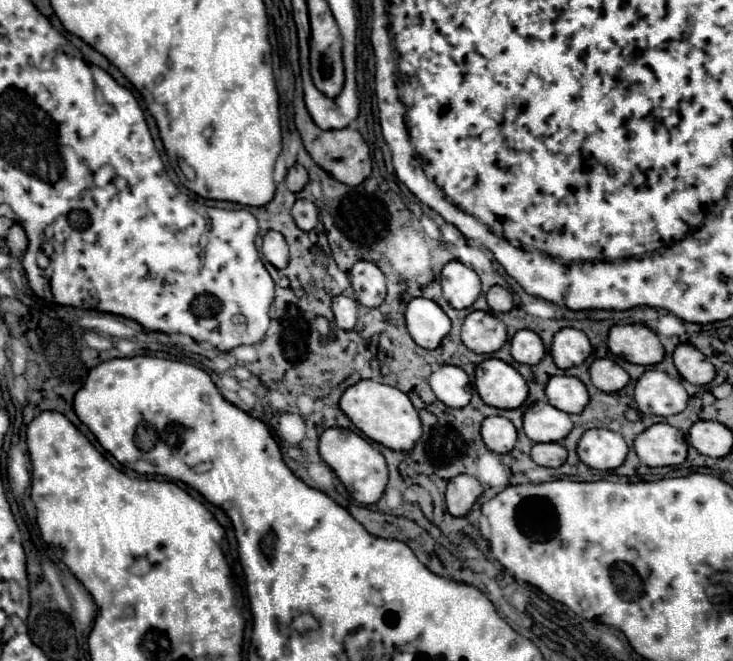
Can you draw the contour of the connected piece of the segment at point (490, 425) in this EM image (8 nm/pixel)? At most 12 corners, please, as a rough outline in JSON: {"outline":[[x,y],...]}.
{"outline":[[487,417],[481,437],[493,453],[509,453],[517,431],[505,417]]}

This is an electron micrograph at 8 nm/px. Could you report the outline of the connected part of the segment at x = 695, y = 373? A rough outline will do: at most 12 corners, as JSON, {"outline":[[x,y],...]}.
{"outline":[[689,343],[675,347],[681,377],[705,385],[715,377],[711,361]]}

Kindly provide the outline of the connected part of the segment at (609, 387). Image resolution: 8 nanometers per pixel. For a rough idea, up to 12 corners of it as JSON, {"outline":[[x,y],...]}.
{"outline":[[611,359],[589,367],[593,385],[605,393],[629,383],[627,371]]}

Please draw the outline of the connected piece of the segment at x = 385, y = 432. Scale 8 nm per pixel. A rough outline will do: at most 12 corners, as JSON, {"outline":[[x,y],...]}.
{"outline":[[377,381],[345,389],[339,407],[357,429],[409,451],[421,421],[409,397]]}

